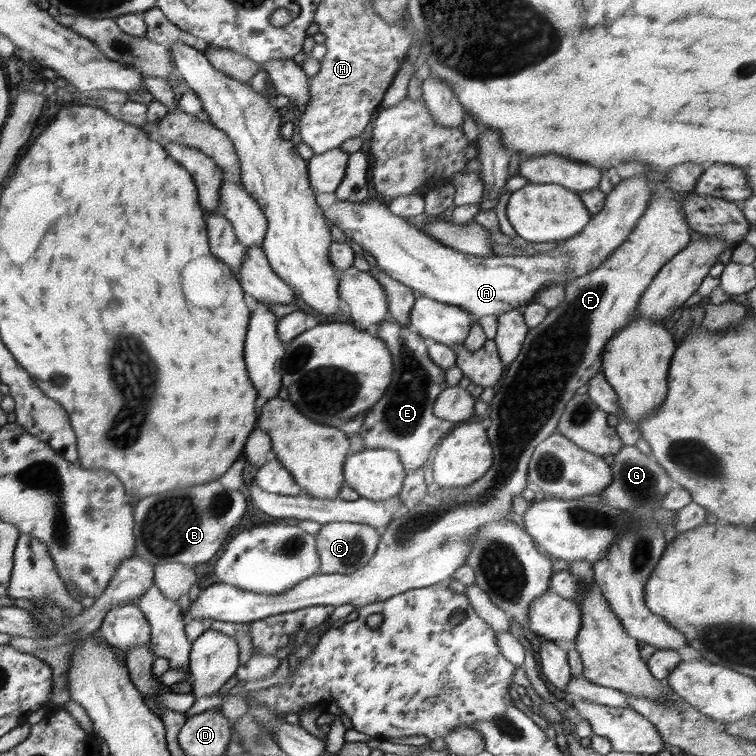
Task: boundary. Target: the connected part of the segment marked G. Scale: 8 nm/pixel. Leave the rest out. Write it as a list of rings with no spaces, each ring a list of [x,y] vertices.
[[[624,446],[614,455],[611,470],[612,484],[606,491],[599,493],[604,496],[600,502],[610,508],[622,509],[630,520],[634,521],[632,521],[632,528],[626,530],[622,539],[617,539],[617,544],[612,546],[606,557],[593,565],[594,584],[604,594],[606,602],[632,638],[641,639],[642,642],[656,649],[680,650],[688,646],[688,639],[679,630],[669,625],[664,617],[652,613],[644,601],[647,580],[667,548],[664,534],[656,530],[658,521],[654,519],[654,510],[662,507],[662,499],[666,497],[666,493],[676,489],[679,484],[669,478],[654,458],[642,454],[635,446]]]

